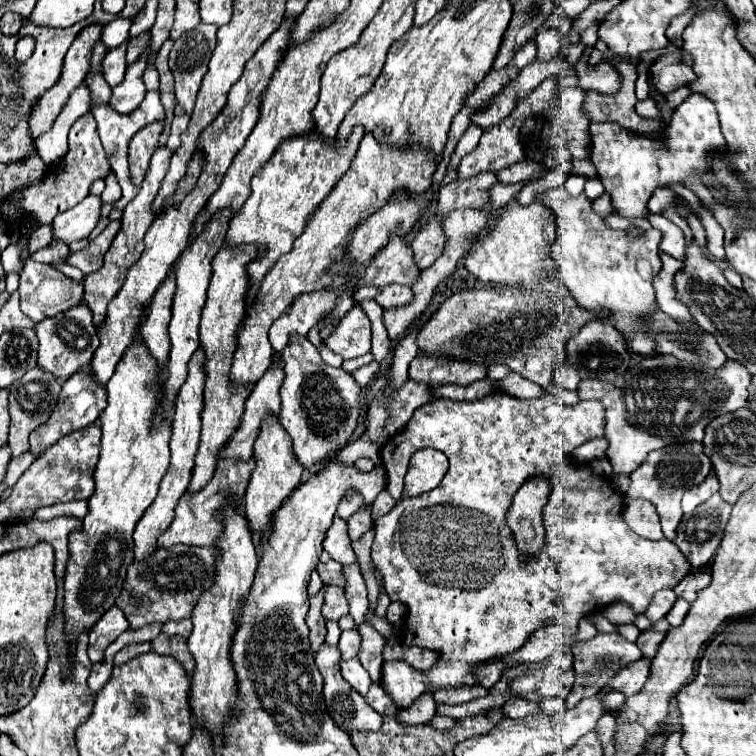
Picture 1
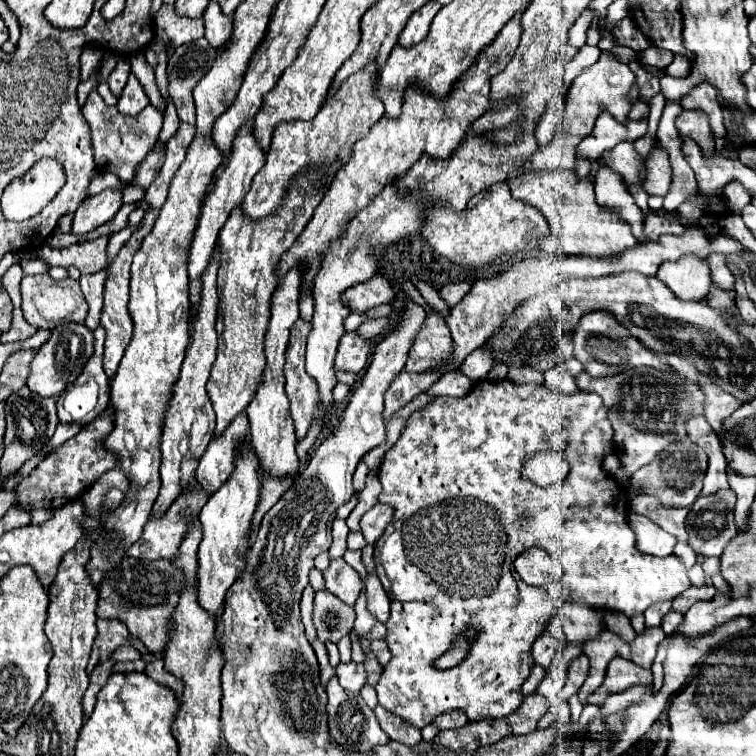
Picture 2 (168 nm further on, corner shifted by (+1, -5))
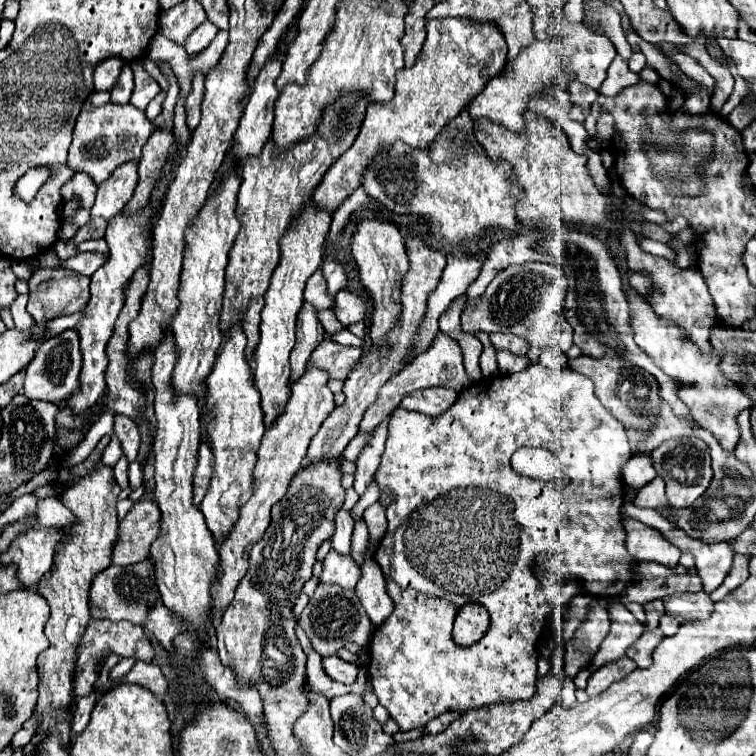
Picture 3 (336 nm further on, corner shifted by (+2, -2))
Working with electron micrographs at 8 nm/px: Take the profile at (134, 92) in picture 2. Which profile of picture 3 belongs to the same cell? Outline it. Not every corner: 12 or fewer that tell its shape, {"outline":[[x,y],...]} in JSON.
{"outline":[[132,61],[136,85],[130,103],[144,111],[162,89]]}

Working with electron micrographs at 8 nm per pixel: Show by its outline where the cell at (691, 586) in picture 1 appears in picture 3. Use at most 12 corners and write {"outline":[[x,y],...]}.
{"outline":[[708,593],[668,597],[668,615],[686,621],[708,619],[714,603]]}

